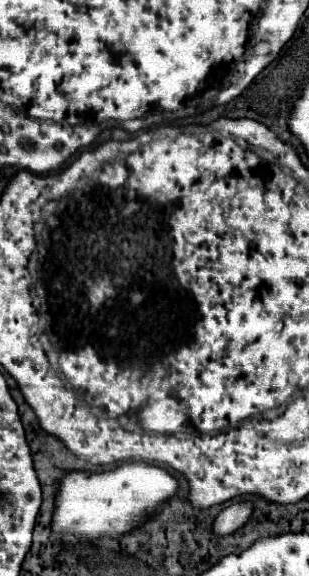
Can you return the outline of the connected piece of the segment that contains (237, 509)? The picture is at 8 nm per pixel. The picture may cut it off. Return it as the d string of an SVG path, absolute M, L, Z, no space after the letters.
M235 502L229 508L225 508L213 522L213 532L219 536L233 534L237 528L241 528L253 512L253 502Z

